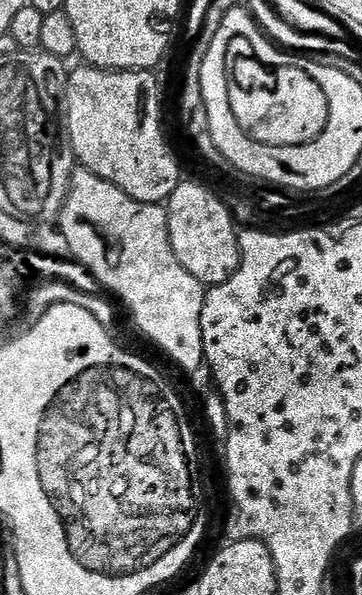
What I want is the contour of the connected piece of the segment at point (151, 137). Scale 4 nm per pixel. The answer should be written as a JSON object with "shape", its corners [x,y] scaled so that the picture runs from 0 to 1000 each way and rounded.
{"shape":[[[221,109],[193,126],[177,153],[177,193],[188,198],[188,234],[199,239],[207,272],[229,286],[304,304],[337,318],[337,324],[370,331],[370,338],[450,343],[503,306],[503,294],[442,215],[442,139],[428,124],[420,119],[293,119],[285,113]]]}

